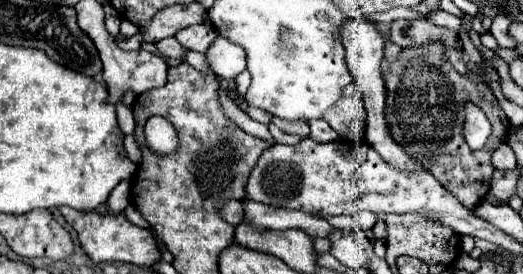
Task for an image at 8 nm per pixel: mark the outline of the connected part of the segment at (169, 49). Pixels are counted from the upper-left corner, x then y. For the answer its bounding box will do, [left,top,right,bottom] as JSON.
[156,36,188,62]

